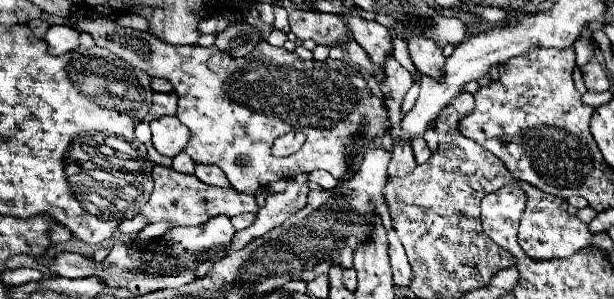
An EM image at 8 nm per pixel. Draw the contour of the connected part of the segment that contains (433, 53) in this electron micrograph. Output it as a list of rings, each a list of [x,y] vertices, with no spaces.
[[[411,37],[409,39],[409,53],[413,59],[413,65],[421,75],[427,75],[435,81],[443,79],[445,75],[445,57],[441,49],[433,43],[433,39],[427,37]]]

